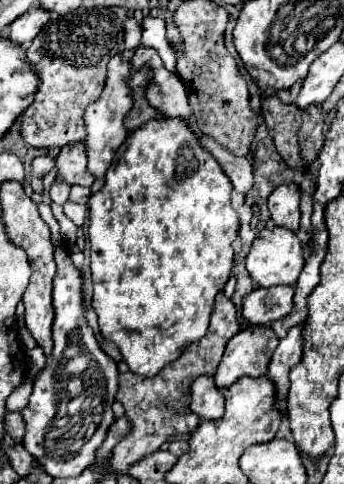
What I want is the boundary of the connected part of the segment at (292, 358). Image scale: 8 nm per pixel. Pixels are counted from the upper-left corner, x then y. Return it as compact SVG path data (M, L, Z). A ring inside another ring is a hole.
M296 325L290 329L290 333L280 339L280 345L276 347L270 367L268 367L268 377L274 381L276 391L278 391L278 401L284 401L284 395L288 393L288 375L290 369L302 359L302 325Z

